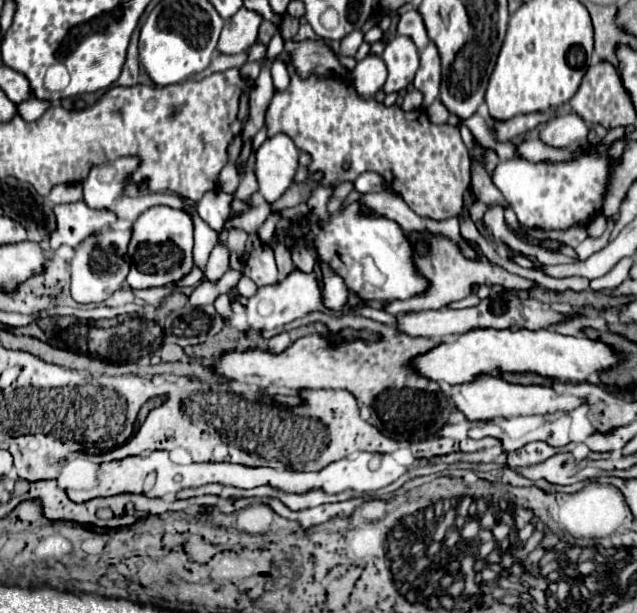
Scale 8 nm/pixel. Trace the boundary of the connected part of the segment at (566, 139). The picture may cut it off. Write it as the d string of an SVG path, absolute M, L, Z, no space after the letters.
M565 114L565 116L557 116L553 118L543 130L541 130L541 140L549 146L555 148L565 148L565 146L573 146L581 140L585 140L589 136L591 128L577 116L577 114Z

